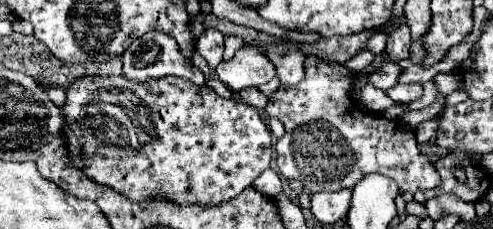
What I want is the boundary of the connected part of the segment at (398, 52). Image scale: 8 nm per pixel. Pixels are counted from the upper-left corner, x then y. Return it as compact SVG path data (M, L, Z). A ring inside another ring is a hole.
M396 24L390 32L390 36L388 36L388 42L386 42L388 58L392 62L408 58L410 56L410 44L412 44L412 38L410 38L408 26L406 24Z

